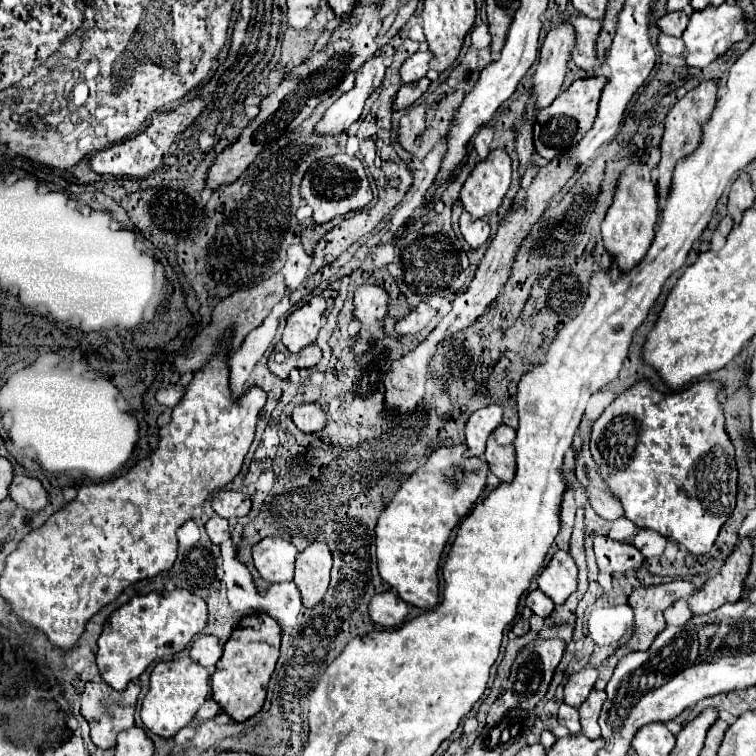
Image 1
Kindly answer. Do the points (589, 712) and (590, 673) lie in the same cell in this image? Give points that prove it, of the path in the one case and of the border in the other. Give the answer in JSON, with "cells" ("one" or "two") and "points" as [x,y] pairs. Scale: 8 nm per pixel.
{"cells":"two","points":[[578,709],[588,699],[588,696],[592,693],[592,690],[595,689]]}

